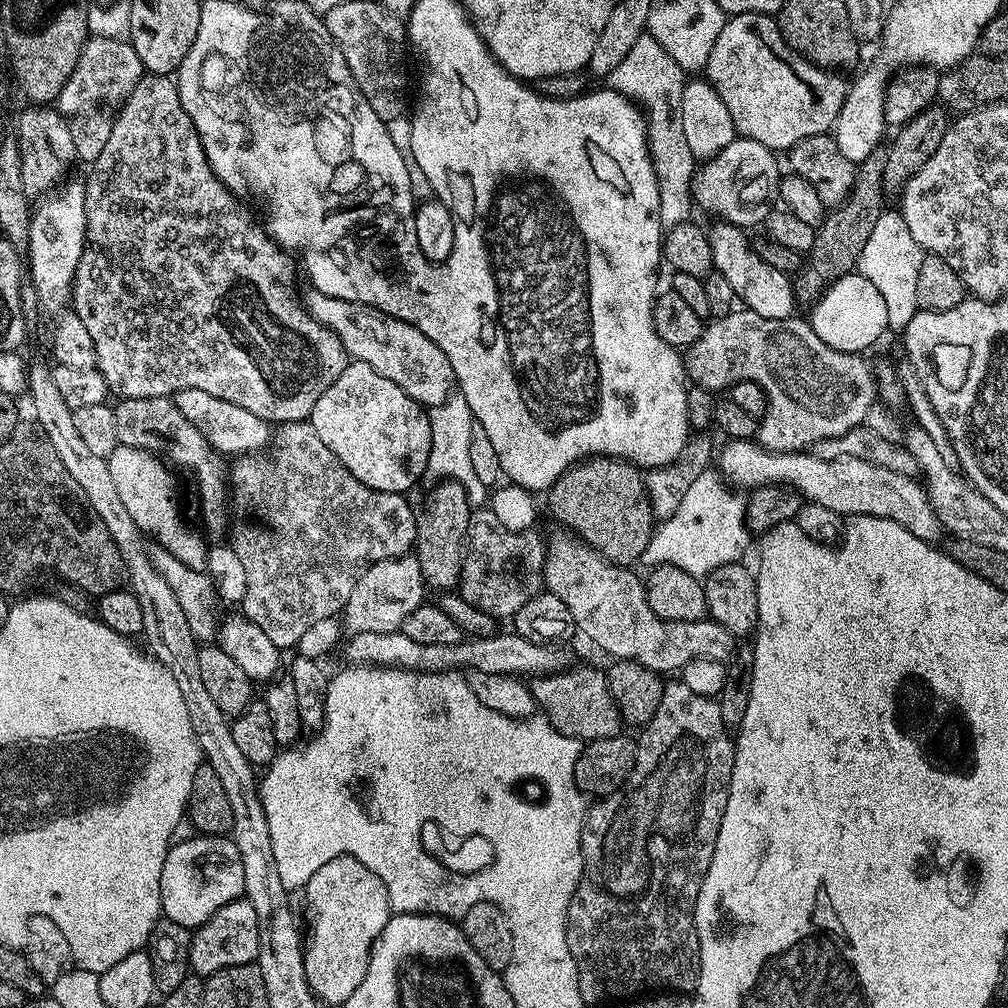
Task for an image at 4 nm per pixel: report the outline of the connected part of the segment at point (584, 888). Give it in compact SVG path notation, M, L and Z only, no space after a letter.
M683 682L665 683L662 702L654 710L654 718L643 725L641 736L636 740L636 761L628 781L614 794L597 799L596 804L587 809L584 817L584 829L580 839L580 849L584 859L584 873L580 876L578 886L572 895L572 904L568 907L568 945L574 965L574 980L580 986L580 993L585 1005L604 1004L611 996L632 996L648 994L653 990L667 990L672 994L695 993L700 977L700 943L696 929L696 903L706 870L714 858L714 846L722 826L722 814L726 810L728 787L732 781L732 767L736 750L730 730L722 722L722 710L719 703L711 696L694 694L690 686Z

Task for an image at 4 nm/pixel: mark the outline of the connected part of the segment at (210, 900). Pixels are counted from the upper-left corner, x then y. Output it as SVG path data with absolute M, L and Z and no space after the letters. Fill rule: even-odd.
M199 834L193 835L193 840L184 840L173 843L166 854L166 862L162 862L162 882L160 883L160 890L158 893L158 908L167 919L178 922L182 926L186 926L189 930L195 930L201 924L205 924L210 917L218 910L222 910L222 906L226 906L230 902L241 899L244 896L244 879L242 878L242 854L238 854L238 846L228 836L201 836Z

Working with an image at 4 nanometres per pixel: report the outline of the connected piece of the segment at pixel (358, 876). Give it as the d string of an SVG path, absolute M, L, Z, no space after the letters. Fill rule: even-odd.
M339 856L326 866L314 870L314 874L304 885L302 895L308 899L308 928L306 939L303 941L304 974L308 980L308 989L321 1005L336 1004L342 1006L358 990L368 965L368 955L372 946L382 934L388 917L393 915L392 907L388 901L388 891L383 882L362 862L352 856Z

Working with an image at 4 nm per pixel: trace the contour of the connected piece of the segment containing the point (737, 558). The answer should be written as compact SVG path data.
M715 471L703 472L686 490L681 505L667 519L661 521L639 558L639 565L652 569L660 564L685 570L702 578L718 566L741 563L752 539L745 522L745 497L734 491Z

